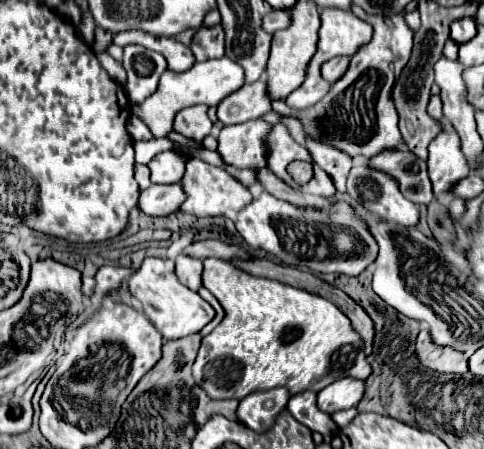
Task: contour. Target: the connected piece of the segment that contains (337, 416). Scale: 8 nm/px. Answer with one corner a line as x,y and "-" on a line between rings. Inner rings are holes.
351,408
351,410
339,410
339,412
331,414
331,418
333,418
333,422
335,422
337,426
347,426
355,416
357,416
357,408

